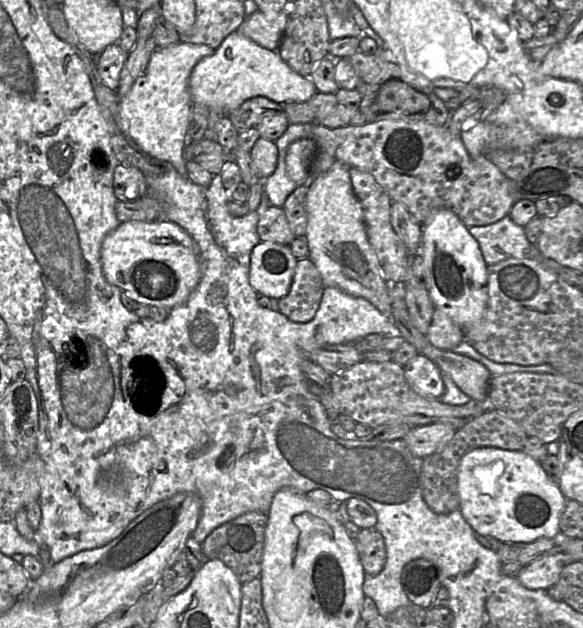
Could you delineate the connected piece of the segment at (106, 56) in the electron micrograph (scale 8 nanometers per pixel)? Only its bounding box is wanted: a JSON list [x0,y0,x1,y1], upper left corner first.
[96,43,128,91]

